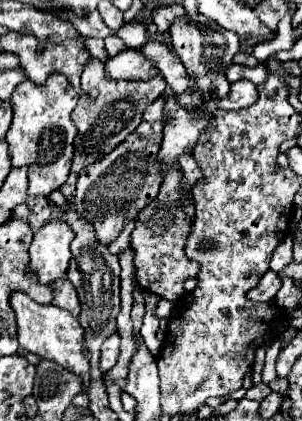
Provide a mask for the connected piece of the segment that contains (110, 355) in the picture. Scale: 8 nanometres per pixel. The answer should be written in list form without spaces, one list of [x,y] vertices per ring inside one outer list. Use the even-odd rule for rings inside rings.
[[[112,334],[112,336],[102,344],[102,348],[100,348],[100,368],[102,368],[102,372],[108,372],[108,370],[116,364],[118,352],[120,352],[118,346],[120,346],[118,334]]]

